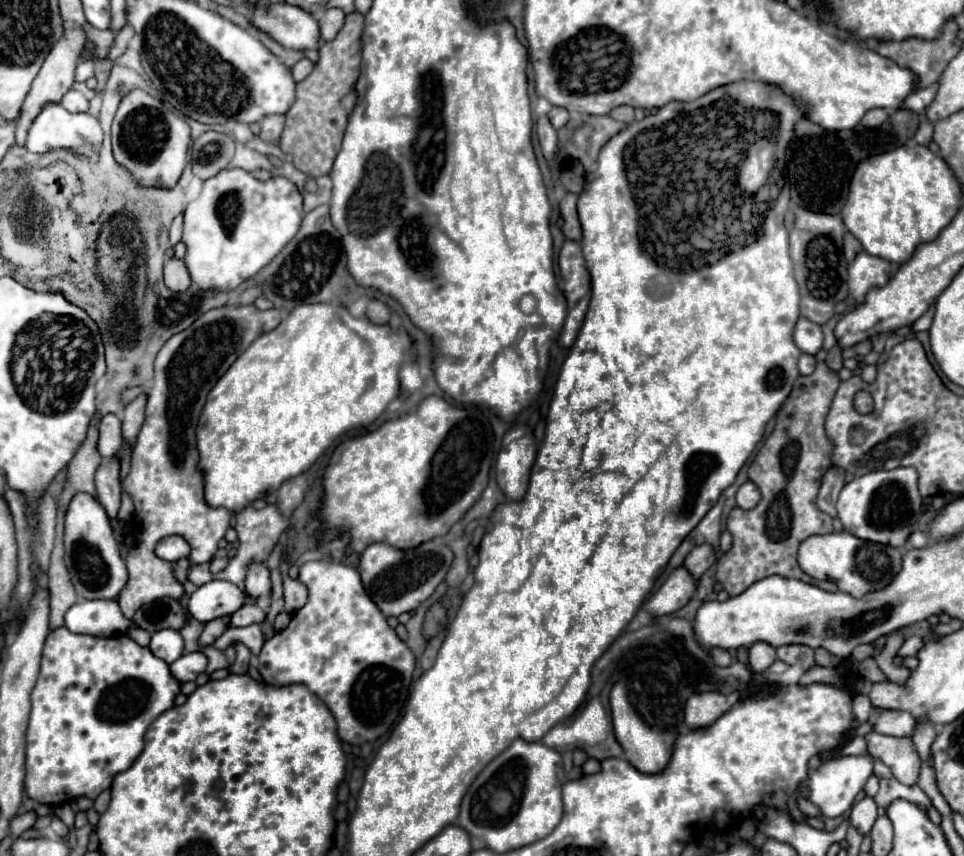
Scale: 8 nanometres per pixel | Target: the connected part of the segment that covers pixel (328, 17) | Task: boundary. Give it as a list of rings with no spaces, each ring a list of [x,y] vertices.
[[[326,8],[324,14],[318,20],[318,24],[320,24],[320,42],[332,40],[338,34],[340,26],[344,26],[344,18],[346,18],[346,14],[340,8]]]

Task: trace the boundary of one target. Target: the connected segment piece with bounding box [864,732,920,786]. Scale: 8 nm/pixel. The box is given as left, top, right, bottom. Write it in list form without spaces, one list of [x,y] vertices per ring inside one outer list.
[[[870,732],[864,736],[868,744],[868,754],[882,760],[886,766],[892,768],[892,774],[902,784],[916,784],[920,758],[912,746],[912,738],[894,738]]]

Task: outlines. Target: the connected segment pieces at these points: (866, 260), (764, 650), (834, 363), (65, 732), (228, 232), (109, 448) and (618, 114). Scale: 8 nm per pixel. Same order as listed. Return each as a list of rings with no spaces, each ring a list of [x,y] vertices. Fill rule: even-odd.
[[[860,252],[854,262],[848,266],[848,288],[850,296],[860,304],[866,298],[866,292],[872,286],[884,286],[890,278],[892,264],[884,258],[870,256],[868,252]]]
[[[756,642],[756,646],[750,646],[750,668],[752,668],[752,672],[760,674],[768,666],[772,666],[774,662],[776,662],[776,650],[772,650],[772,646],[764,646],[762,642]]]
[[[834,346],[830,352],[828,352],[828,356],[826,356],[826,366],[830,368],[830,370],[834,370],[834,372],[838,372],[840,370],[840,364],[842,364],[842,356],[840,356],[840,346]]]
[[[66,626],[52,630],[46,638],[40,676],[32,690],[32,712],[26,732],[26,794],[50,806],[70,802],[78,796],[94,800],[110,788],[118,772],[128,770],[140,756],[146,728],[174,706],[178,692],[180,684],[172,678],[168,664],[160,662],[148,648],[138,646],[126,634],[96,638],[74,634]]]
[[[242,168],[208,178],[196,200],[184,210],[184,264],[202,292],[230,292],[254,278],[296,236],[304,218],[302,196],[284,176],[258,182]]]
[[[106,414],[100,420],[100,440],[98,452],[104,460],[110,460],[122,448],[122,432],[120,432],[120,418],[116,414]]]
[[[618,106],[616,110],[612,110],[610,116],[612,116],[614,120],[618,120],[618,122],[632,124],[632,122],[634,122],[634,108],[630,108],[630,106]]]

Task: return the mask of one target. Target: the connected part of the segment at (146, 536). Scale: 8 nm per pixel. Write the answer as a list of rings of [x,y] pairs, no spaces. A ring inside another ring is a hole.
[[[254,304],[248,306],[220,306],[204,312],[192,326],[186,330],[174,334],[160,350],[154,362],[154,386],[148,392],[148,404],[146,404],[146,420],[138,434],[136,446],[132,450],[132,462],[130,472],[122,482],[124,492],[130,494],[134,502],[134,518],[130,522],[130,536],[134,538],[134,550],[126,554],[126,568],[128,568],[128,582],[118,594],[120,610],[128,620],[132,620],[134,610],[140,606],[156,600],[156,598],[180,598],[184,594],[184,588],[176,578],[172,576],[170,562],[160,560],[154,554],[154,546],[164,536],[182,536],[190,544],[190,564],[204,564],[214,558],[214,552],[218,550],[218,542],[224,538],[230,522],[230,512],[224,508],[210,508],[204,500],[202,490],[202,474],[198,472],[198,450],[196,450],[196,422],[200,416],[200,410],[206,402],[206,394],[212,390],[212,386],[218,382],[218,378],[232,366],[232,362],[262,334],[274,330],[280,324],[282,316],[276,310],[258,310]]]

